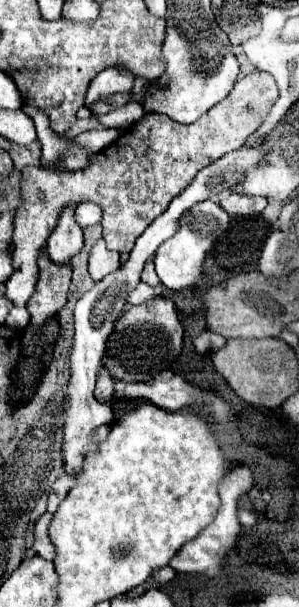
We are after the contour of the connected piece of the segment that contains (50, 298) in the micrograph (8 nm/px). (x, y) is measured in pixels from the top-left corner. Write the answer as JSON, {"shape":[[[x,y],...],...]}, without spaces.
{"shape":[[[42,250],[40,260],[40,280],[34,296],[28,302],[28,312],[30,312],[30,324],[32,326],[42,326],[50,316],[58,314],[58,310],[64,306],[68,288],[72,282],[72,268],[70,266],[56,266],[46,252]]]}

